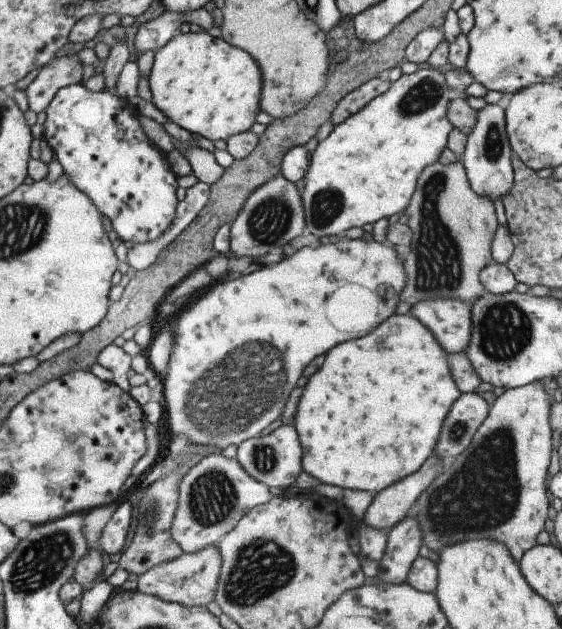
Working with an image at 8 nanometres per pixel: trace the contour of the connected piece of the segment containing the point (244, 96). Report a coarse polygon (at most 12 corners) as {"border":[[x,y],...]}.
{"border":[[184,29],[157,49],[152,104],[226,141],[260,111],[256,59]]}

